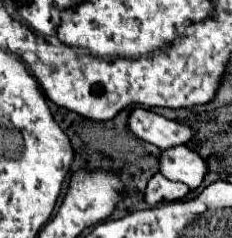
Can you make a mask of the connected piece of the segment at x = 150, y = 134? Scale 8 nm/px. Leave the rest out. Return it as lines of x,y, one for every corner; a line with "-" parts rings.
133,108
127,118
127,128
143,142
155,144
157,148
169,148
177,144
185,144
191,140
193,130
177,124
175,120
167,120
165,116
155,114
147,108

